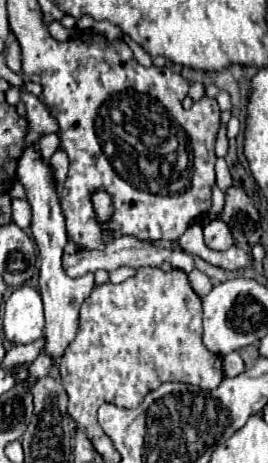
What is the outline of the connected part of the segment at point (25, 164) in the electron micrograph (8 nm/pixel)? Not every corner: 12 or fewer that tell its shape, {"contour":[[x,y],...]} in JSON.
{"contour":[[24,149],[17,180],[27,192],[41,256],[45,352],[59,360],[77,332],[94,273],[61,266],[65,218],[49,164]]}

